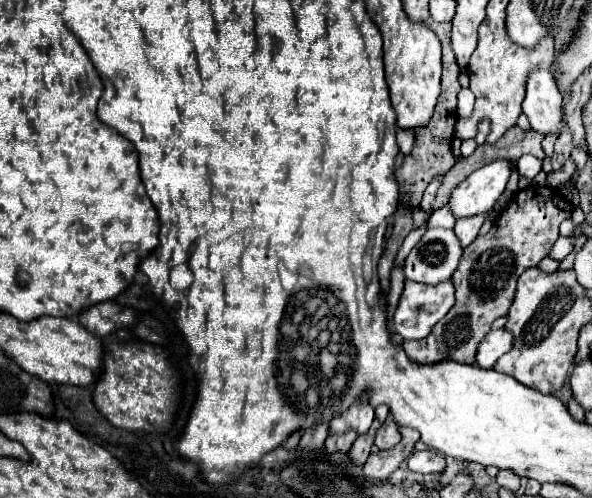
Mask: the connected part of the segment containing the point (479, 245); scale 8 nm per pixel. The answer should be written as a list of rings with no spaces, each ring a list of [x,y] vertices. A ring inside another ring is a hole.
[[[530,185],[516,193],[510,205],[494,219],[492,229],[484,237],[464,249],[458,269],[452,275],[456,287],[456,303],[436,323],[428,337],[420,341],[404,341],[404,353],[414,363],[440,363],[440,361],[458,361],[472,365],[480,341],[490,331],[494,319],[508,315],[512,299],[516,295],[516,281],[528,269],[536,267],[552,249],[558,239],[558,225],[572,215],[572,203],[554,187]]]

